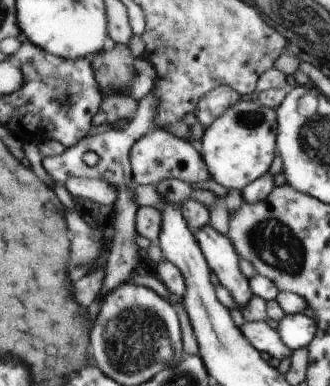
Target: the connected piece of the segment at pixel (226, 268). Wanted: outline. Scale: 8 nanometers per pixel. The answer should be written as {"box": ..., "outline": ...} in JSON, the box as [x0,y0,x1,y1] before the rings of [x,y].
{"box":[195,225,253,307],"outline":[[[210,225],[195,231],[195,237],[210,262],[211,271],[215,272],[221,285],[231,293],[237,307],[245,307],[253,295],[247,278],[241,274],[241,259],[230,239],[219,235]]]}

